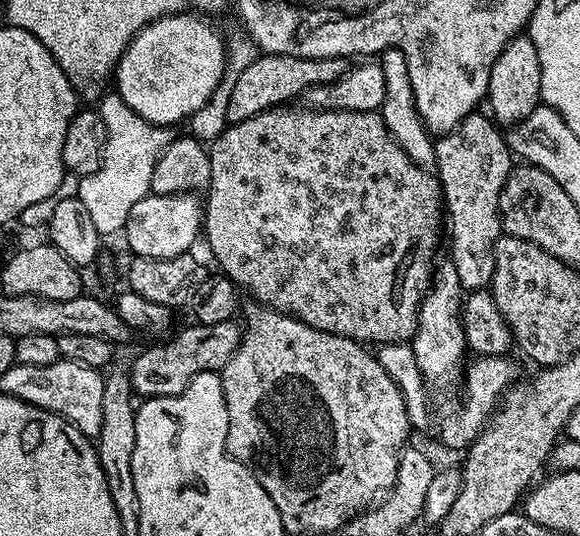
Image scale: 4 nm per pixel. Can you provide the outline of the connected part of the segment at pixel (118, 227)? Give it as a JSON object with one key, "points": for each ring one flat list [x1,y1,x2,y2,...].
{"points":[[116,94,102,95,99,111,105,127,105,153,95,174,80,177,76,197,91,213,97,232,120,233,127,222,127,214,131,214,131,206,150,195,155,162,159,162,163,150,167,150,167,146,175,139,175,132,172,127,152,124,139,118,139,114,135,114,135,110,131,110,131,106,127,106,127,102,123,102,123,98]]}

